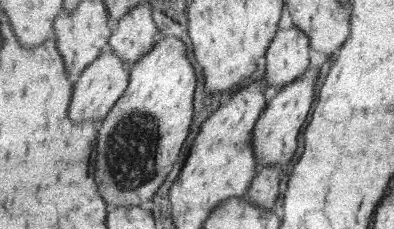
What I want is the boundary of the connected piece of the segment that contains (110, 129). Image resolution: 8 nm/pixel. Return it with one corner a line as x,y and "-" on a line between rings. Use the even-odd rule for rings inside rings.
159,37
156,45
131,66
127,91
98,129
99,178
95,170
95,180
110,208
150,205
155,192
169,178
191,132
197,84
197,70
179,37

